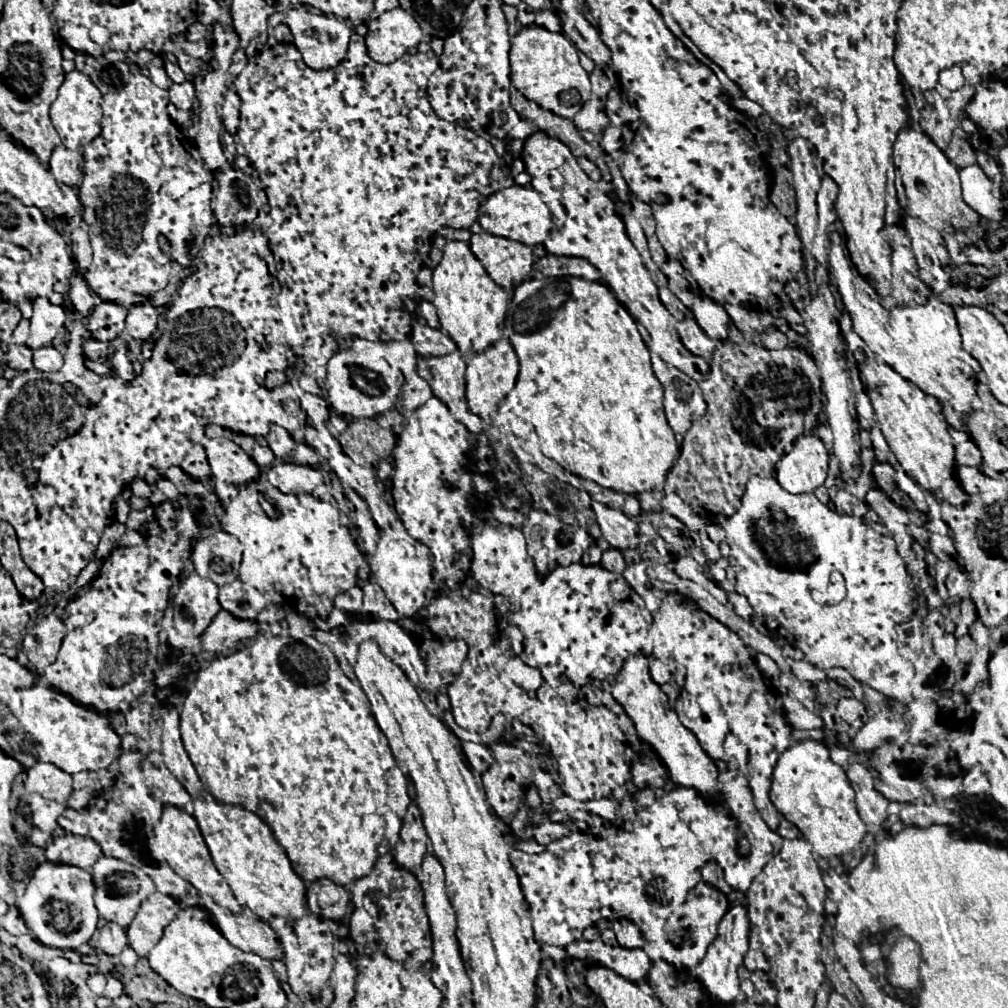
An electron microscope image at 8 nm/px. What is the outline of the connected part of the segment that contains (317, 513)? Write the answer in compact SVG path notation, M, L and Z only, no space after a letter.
M258 480L246 484L240 494L228 504L222 528L244 544L242 562L238 566L240 580L252 584L262 592L280 594L288 600L298 600L300 606L296 608L308 612L308 618L328 616L334 610L336 596L358 582L358 570L366 562L366 556L360 550L354 532L346 526L346 520L336 506L304 492L284 494L270 484Z

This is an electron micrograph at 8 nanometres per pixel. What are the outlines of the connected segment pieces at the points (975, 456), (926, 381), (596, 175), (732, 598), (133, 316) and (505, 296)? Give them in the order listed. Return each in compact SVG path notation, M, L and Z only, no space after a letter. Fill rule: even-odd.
M948 426L948 432L952 436L952 446L954 446L954 452L956 452L956 464L978 466L980 460L982 460L978 446L964 432L960 432L956 428Z
M836 254L830 256L830 266L830 274L838 278L840 304L852 314L854 330L870 352L874 352L878 358L888 358L888 364L902 378L910 378L932 398L976 398L980 364L962 348L956 314L948 302L932 294L922 306L888 310L880 302L864 296L854 286L850 272ZM866 310L872 310L872 318L866 318Z
M580 158L580 166L584 168L584 172L594 180L594 182L598 182L600 178L602 178L602 174L600 174L600 170L598 170L598 166L592 162L592 160L588 160L588 158Z
M736 592L728 594L728 606L730 606L742 620L746 620L746 622L750 622L752 616L754 616L754 610L752 610L752 606L748 604L748 600L746 600L744 596L736 594Z
M136 304L126 316L126 334L136 342L146 342L158 328L158 310L152 304Z
M448 242L440 264L434 268L434 298L438 318L458 350L468 356L496 344L504 334L504 320L510 306L510 294L498 286L482 262L464 242Z

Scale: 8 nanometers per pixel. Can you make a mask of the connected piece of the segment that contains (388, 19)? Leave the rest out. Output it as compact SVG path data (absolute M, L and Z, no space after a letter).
M400 6L378 12L370 20L366 34L368 56L376 62L388 64L400 58L410 46L416 46L422 40L422 30L412 18L412 14Z

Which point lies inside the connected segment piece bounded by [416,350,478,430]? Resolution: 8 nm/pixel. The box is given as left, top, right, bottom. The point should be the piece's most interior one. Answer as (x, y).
(445, 374)

